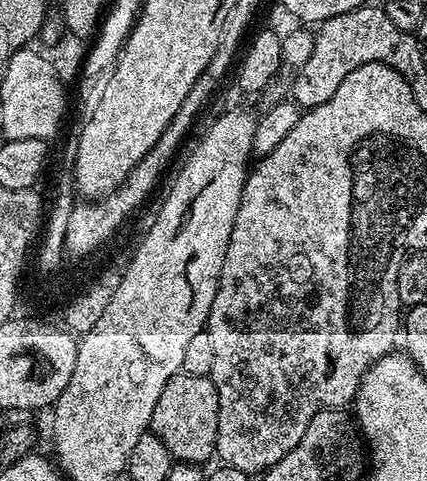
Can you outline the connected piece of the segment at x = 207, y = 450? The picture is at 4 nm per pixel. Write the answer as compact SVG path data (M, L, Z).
M178 373L164 384L160 400L152 412L149 433L160 436L164 448L174 457L178 464L206 464L209 458L215 457L216 424L220 416L218 393L210 378L188 376Z

